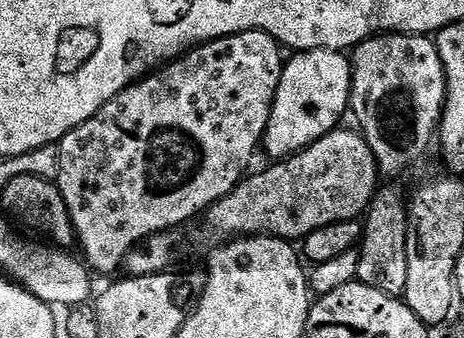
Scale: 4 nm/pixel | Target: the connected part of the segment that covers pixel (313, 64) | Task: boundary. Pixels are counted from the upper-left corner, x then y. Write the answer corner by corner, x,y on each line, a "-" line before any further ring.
307,49
293,54
294,57
282,66
282,78
280,87
276,91
274,106
268,119
268,127
264,138
264,153
270,159
285,159
298,153
301,149
307,149
311,141
318,141
325,133
331,133
339,128
342,116
347,116
350,109
350,89
354,71
352,61
345,52
337,49

